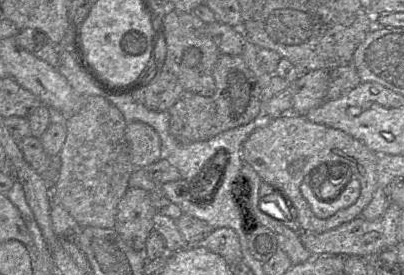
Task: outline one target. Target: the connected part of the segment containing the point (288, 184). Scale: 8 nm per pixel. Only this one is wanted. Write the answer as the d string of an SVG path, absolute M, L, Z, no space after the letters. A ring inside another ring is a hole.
M287 113L265 120L245 140L241 155L244 164L248 164L262 182L276 189L291 205L297 223L306 232L321 234L358 218L378 187L379 155L351 135L311 122L304 115ZM299 160L304 162L303 166L292 171L292 164ZM325 178L341 189L333 202L325 202L315 195L315 189Z

